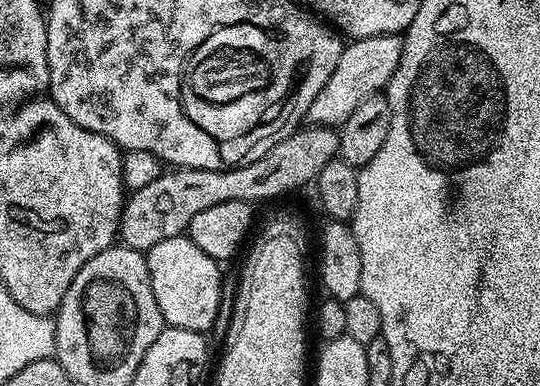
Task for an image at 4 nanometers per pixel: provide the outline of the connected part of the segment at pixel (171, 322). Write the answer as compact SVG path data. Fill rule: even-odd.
M185 234L160 241L145 252L148 273L152 281L152 293L156 297L156 305L160 305L163 324L167 327L192 329L203 333L218 319L218 306L222 303L222 271L219 260L208 257L204 249L200 249Z

